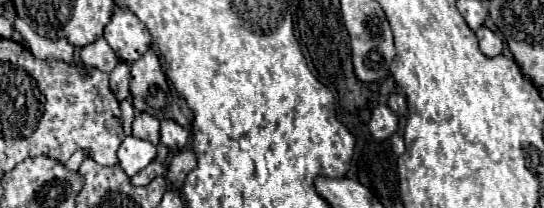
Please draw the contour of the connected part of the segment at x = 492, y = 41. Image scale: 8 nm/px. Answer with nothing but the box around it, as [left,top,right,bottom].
[476,26,502,58]

